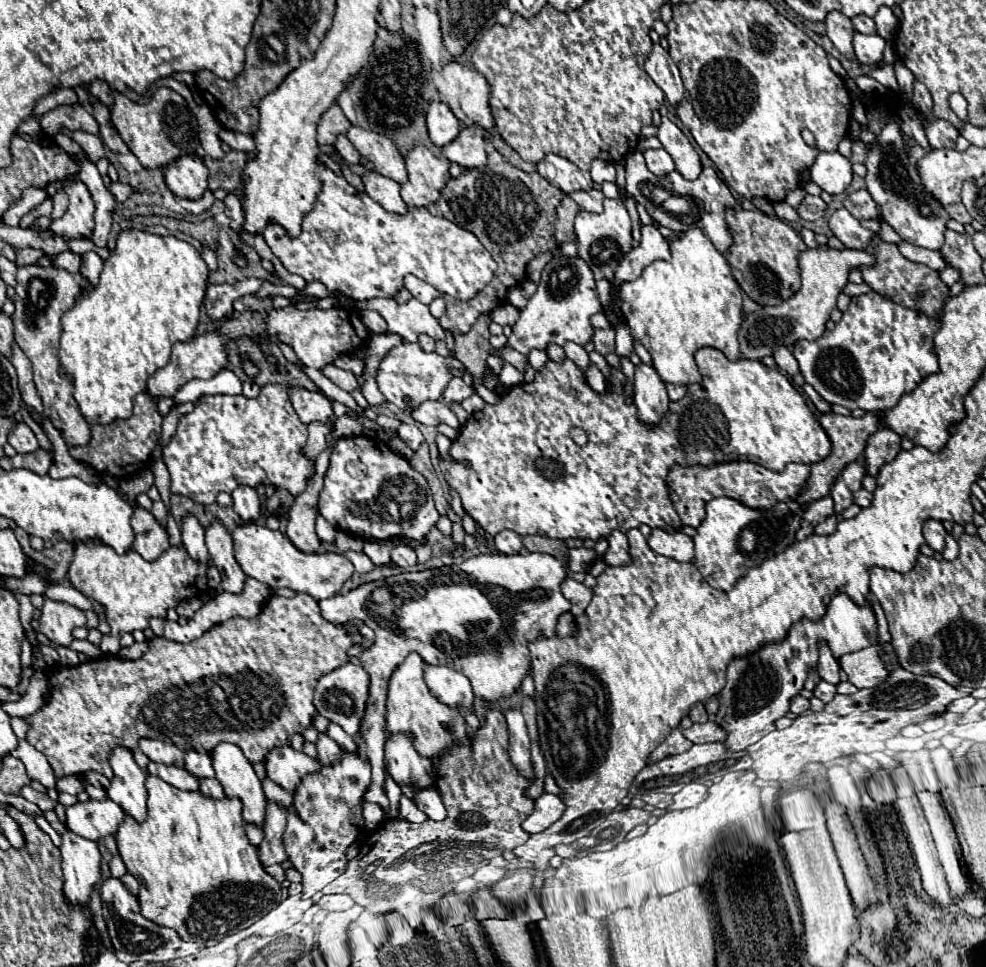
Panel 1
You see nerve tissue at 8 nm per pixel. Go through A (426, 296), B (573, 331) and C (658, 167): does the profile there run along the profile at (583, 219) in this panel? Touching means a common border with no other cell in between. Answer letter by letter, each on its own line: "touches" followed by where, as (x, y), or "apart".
A: apart
B: touches (587, 265)
C: apart

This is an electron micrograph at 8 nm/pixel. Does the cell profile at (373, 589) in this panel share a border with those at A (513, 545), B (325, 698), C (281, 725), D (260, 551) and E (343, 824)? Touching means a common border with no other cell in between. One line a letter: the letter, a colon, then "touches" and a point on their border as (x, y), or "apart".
A: touches (511, 554)
B: touches (366, 698)
C: touches (326, 618)
D: touches (328, 597)
E: touches (370, 773)

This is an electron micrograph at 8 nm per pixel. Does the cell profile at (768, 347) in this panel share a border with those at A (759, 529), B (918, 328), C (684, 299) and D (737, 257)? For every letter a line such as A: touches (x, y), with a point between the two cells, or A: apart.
A: apart
B: touches (811, 339)
C: touches (737, 337)
D: touches (800, 286)

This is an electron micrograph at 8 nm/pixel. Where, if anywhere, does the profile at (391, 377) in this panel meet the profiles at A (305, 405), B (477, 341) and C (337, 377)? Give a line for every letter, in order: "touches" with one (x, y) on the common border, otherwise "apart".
A: apart
B: touches (459, 360)
C: apart

